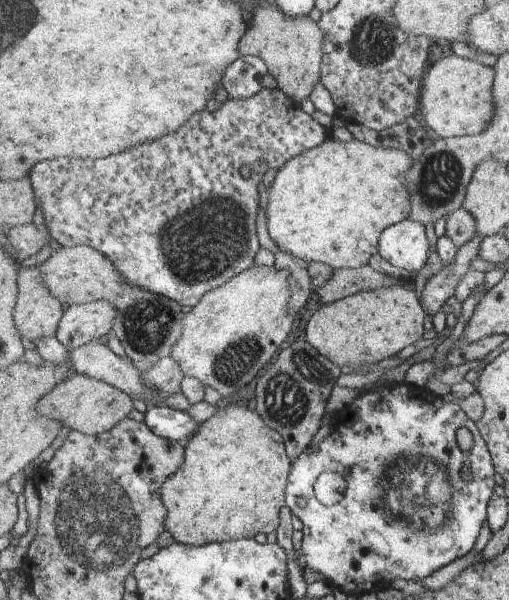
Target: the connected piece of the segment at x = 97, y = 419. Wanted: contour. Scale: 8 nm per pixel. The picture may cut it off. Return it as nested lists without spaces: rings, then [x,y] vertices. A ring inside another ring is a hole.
[[[76,373],[75,376],[64,380],[39,403],[38,411],[44,416],[60,420],[71,430],[81,431],[86,435],[100,435],[111,430],[134,409],[131,395],[108,382]]]

